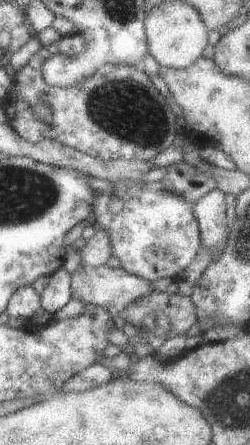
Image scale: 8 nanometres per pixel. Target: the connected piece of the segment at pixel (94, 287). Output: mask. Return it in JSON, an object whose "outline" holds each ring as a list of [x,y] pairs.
{"outline":[[[79,265],[71,275],[71,296],[83,304],[97,304],[105,310],[109,310],[116,318],[119,312],[135,302],[135,298],[141,298],[143,294],[153,291],[154,288],[148,280],[137,275],[132,275],[123,269],[114,269],[109,265],[97,267]]]}

